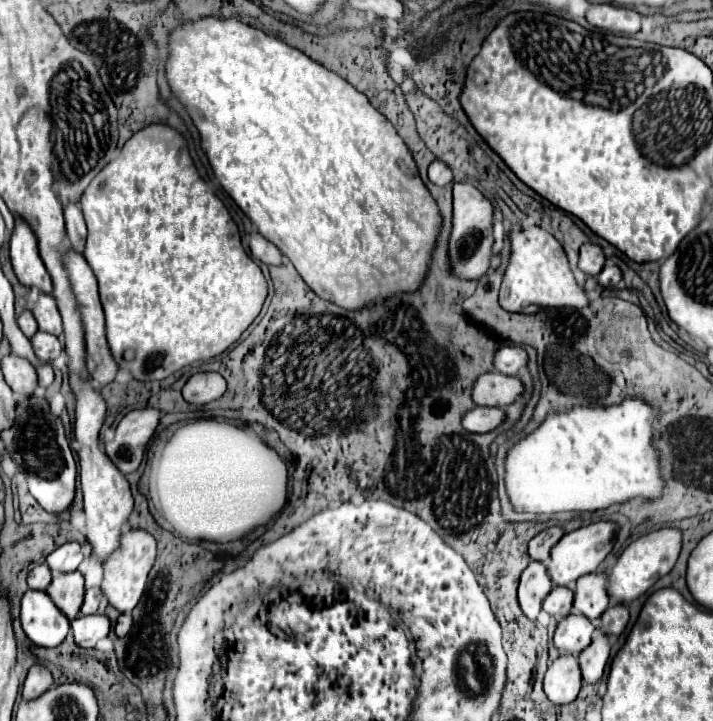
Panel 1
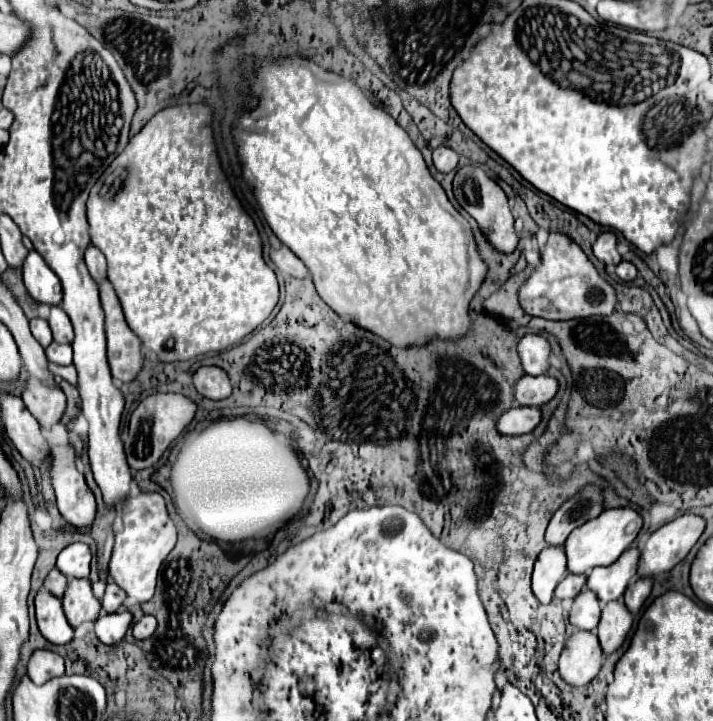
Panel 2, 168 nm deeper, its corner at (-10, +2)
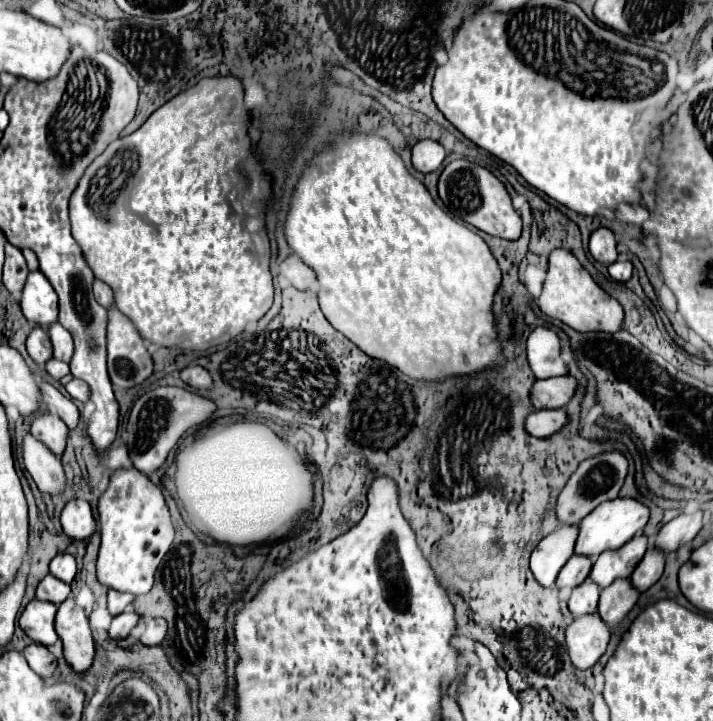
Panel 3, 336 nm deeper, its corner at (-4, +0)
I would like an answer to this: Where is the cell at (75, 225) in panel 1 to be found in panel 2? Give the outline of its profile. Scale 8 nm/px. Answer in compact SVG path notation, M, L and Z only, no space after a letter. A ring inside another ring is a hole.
M94 245L88 247L86 251L86 265L88 265L88 271L92 275L92 279L98 283L98 281L104 281L106 279L106 257L102 255L102 251L98 251Z

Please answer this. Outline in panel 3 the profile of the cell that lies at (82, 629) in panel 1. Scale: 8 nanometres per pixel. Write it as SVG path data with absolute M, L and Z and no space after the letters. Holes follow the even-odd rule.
M124 611L120 615L116 615L110 623L110 629L108 629L108 635L112 639L124 639L128 637L128 633L132 631L132 627L138 623L138 615L134 611Z

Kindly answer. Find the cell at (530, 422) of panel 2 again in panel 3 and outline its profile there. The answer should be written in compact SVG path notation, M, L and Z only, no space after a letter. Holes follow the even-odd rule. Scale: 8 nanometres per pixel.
M542 409L542 411L532 411L526 421L524 427L532 437L548 437L552 433L556 433L564 423L566 423L566 413L562 409Z

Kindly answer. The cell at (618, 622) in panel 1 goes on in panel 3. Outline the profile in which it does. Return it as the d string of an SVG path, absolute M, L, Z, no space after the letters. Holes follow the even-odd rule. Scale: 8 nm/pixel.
M648 549L642 563L638 563L638 567L634 569L630 583L636 591L642 593L660 579L662 571L664 571L664 555L656 555L656 551Z

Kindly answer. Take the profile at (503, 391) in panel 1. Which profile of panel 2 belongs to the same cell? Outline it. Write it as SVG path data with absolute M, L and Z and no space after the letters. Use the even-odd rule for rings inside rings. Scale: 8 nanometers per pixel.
M524 375L518 379L514 385L514 397L520 405L530 405L530 407L540 407L546 405L548 401L554 399L558 391L558 381L548 375Z

